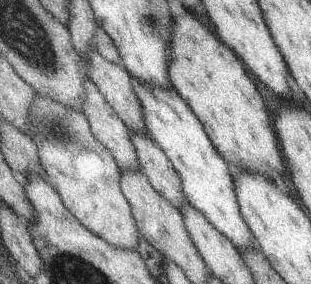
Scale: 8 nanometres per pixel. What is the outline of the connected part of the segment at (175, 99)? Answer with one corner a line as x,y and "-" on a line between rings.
132,78
131,82
143,108
145,129
151,140
165,152
173,170
179,174
187,204
199,210
205,216
205,220
217,232
221,232
239,252
253,250
253,236
241,217
237,203
234,171
215,150
197,116
189,110
185,100
175,90
143,86
135,78

